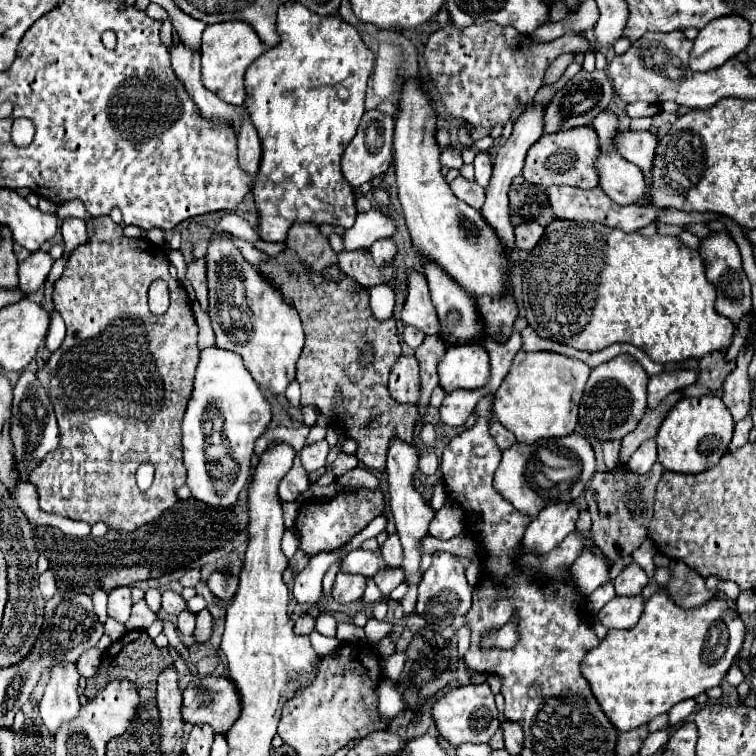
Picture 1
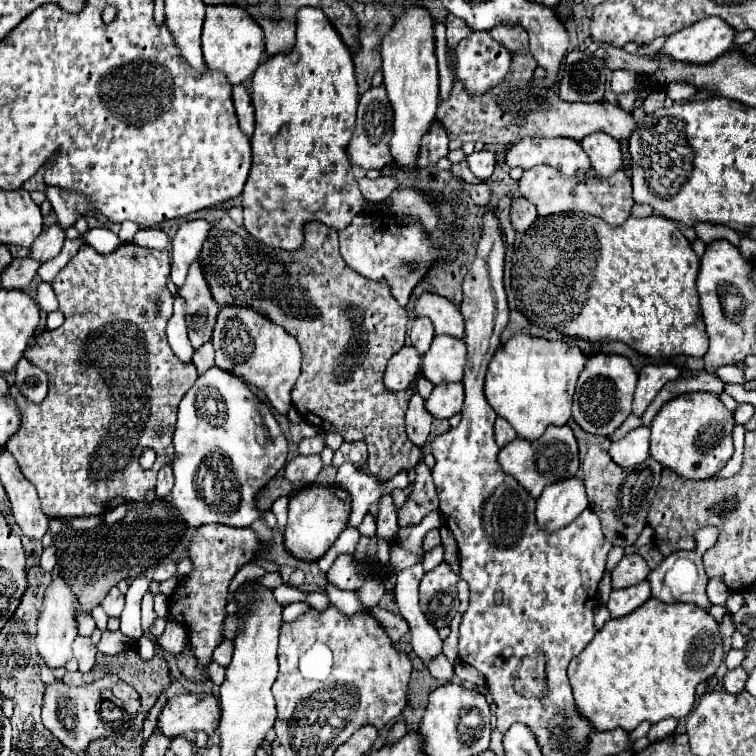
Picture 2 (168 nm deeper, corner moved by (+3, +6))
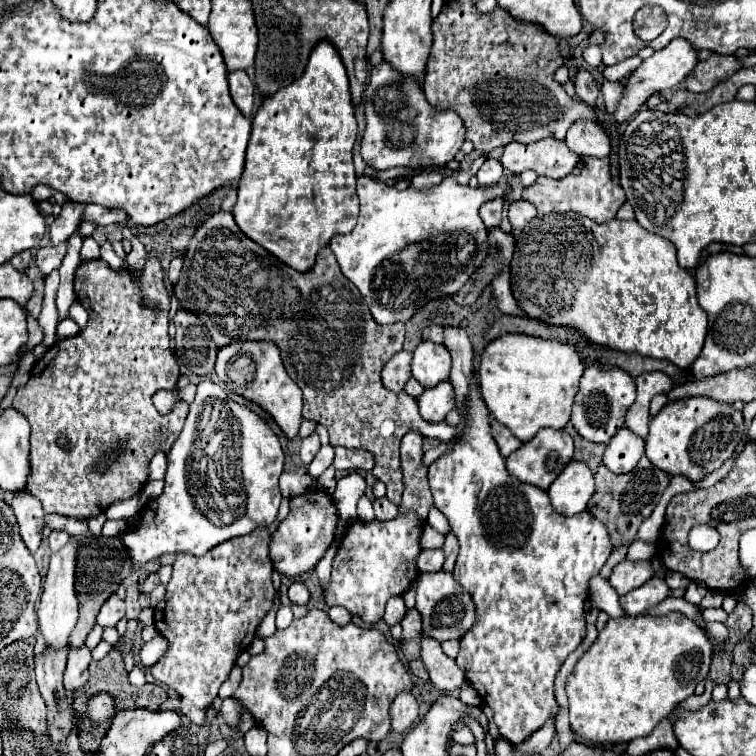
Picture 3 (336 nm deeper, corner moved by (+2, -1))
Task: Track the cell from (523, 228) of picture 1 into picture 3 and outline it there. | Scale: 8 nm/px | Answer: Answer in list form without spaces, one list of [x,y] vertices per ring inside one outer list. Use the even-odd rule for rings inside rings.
[[[516,200],[510,204],[510,210],[508,210],[508,220],[512,224],[512,228],[524,228],[532,218],[536,216],[536,208],[528,202],[528,200]]]

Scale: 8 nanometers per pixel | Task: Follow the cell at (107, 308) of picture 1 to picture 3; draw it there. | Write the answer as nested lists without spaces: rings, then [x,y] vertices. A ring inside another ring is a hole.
[[[150,258],[146,262],[146,268],[142,272],[140,278],[134,278],[128,270],[124,272],[116,272],[116,270],[110,270],[110,266],[106,266],[106,262],[102,260],[90,260],[90,262],[84,262],[80,268],[78,268],[78,274],[76,274],[76,282],[74,282],[74,290],[76,290],[76,296],[80,300],[80,304],[88,310],[90,314],[90,320],[88,320],[88,326],[84,330],[80,330],[80,334],[72,336],[72,338],[66,338],[66,340],[58,340],[54,346],[50,346],[46,350],[46,354],[34,364],[32,372],[30,372],[30,380],[26,386],[18,388],[16,396],[14,396],[14,404],[12,408],[18,410],[20,414],[26,416],[26,420],[30,422],[32,426],[32,436],[30,436],[30,464],[32,464],[32,472],[30,472],[30,482],[28,482],[28,492],[34,494],[40,502],[42,502],[42,508],[44,512],[56,512],[56,514],[62,514],[62,516],[70,516],[70,518],[90,518],[92,514],[102,514],[112,502],[116,500],[124,500],[124,498],[132,498],[134,494],[138,494],[142,490],[142,486],[148,482],[148,464],[152,460],[152,456],[156,454],[156,450],[166,450],[168,452],[168,446],[160,446],[158,444],[158,430],[164,428],[168,432],[168,442],[172,442],[180,432],[182,432],[182,426],[184,426],[184,420],[186,420],[186,414],[188,414],[188,404],[182,402],[182,404],[176,404],[172,408],[172,412],[168,416],[162,416],[158,414],[158,410],[154,408],[152,404],[152,396],[158,392],[158,390],[174,390],[176,388],[176,380],[178,380],[178,362],[170,350],[170,336],[168,336],[168,310],[170,310],[170,294],[164,286],[164,272],[162,272],[162,264],[158,258]],[[144,300],[150,300],[150,306],[144,304]],[[156,306],[162,306],[162,308],[156,308]],[[64,432],[70,436],[70,442],[72,442],[72,450],[70,452],[64,452],[58,444],[56,444],[56,436]]]

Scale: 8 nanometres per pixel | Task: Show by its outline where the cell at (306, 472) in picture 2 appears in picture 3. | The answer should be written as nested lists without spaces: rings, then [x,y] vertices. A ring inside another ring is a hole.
[[[328,444],[328,446],[322,446],[320,452],[316,454],[316,458],[310,462],[308,466],[308,474],[312,478],[318,478],[330,464],[332,464],[332,458],[334,458],[334,448]]]

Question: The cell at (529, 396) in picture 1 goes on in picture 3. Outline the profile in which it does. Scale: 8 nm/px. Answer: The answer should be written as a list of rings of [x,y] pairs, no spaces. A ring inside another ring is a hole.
[[[504,334],[486,344],[480,356],[480,388],[488,410],[518,440],[528,442],[540,428],[564,428],[570,420],[584,364],[578,352],[556,340]]]

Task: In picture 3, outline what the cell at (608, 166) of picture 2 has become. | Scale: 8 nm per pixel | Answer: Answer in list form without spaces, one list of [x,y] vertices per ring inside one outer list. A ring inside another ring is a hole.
[[[576,120],[570,126],[564,142],[578,156],[606,158],[610,154],[610,140],[594,120]]]

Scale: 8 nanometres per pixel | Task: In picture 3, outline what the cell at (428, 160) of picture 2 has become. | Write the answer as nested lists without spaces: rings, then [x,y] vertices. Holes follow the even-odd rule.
[[[386,60],[370,70],[370,84],[364,94],[364,114],[366,132],[362,140],[362,158],[376,172],[394,166],[446,166],[450,160],[454,160],[456,152],[466,140],[466,128],[460,116],[452,110],[438,110],[430,106],[418,78],[398,74]]]

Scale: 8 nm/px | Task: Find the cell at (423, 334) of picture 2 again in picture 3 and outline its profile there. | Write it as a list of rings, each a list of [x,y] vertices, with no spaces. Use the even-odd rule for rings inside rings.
[[[432,324],[432,326],[424,328],[422,336],[424,336],[424,340],[436,342],[436,344],[442,344],[442,342],[444,342],[444,336],[442,336],[442,326],[436,326],[436,324]]]

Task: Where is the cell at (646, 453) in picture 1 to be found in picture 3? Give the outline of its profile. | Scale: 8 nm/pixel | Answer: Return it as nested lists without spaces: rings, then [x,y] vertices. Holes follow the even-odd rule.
[[[620,428],[604,452],[604,466],[616,474],[626,474],[636,468],[644,456],[644,440],[628,428]]]

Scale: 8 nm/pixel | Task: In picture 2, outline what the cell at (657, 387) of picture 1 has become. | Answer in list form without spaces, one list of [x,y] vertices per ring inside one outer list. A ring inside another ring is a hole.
[[[647,365],[639,371],[639,383],[633,399],[633,415],[641,417],[661,387],[679,377],[679,369],[673,365]]]

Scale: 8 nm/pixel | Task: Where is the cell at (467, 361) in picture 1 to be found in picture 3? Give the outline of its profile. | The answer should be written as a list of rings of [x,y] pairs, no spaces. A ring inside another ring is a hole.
[[[424,340],[416,346],[412,356],[412,376],[424,386],[436,386],[436,382],[446,380],[450,374],[450,352],[444,344],[434,344]]]

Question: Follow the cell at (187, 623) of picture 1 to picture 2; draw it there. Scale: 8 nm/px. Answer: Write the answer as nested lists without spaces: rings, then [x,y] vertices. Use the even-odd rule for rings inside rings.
[[[167,619],[167,627],[165,627],[165,633],[161,639],[157,639],[159,645],[165,649],[165,651],[171,651],[171,653],[181,653],[181,649],[185,649],[187,645],[187,629],[183,623],[175,621],[175,619]]]

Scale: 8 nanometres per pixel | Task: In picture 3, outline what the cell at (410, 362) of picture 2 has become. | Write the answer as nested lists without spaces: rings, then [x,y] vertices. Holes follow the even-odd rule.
[[[398,352],[394,354],[382,368],[382,384],[384,388],[392,392],[402,392],[402,386],[406,384],[406,378],[410,378],[410,358],[412,352]]]

